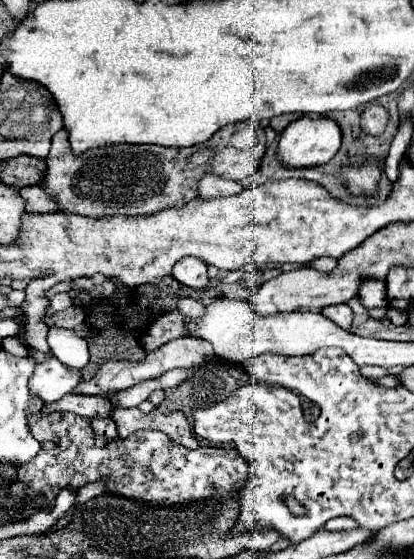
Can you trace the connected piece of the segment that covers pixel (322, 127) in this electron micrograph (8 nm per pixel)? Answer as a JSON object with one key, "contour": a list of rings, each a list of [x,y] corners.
{"contour":[[[302,117],[298,121],[292,121],[282,133],[276,149],[276,159],[282,167],[286,169],[302,169],[302,167],[314,167],[314,165],[324,165],[328,163],[336,151],[340,149],[342,141],[342,131],[334,119],[308,119]]]}

